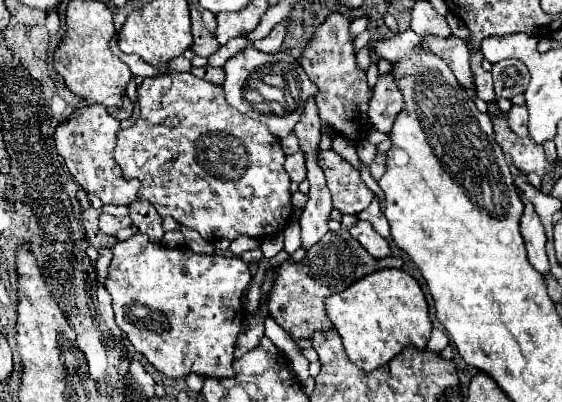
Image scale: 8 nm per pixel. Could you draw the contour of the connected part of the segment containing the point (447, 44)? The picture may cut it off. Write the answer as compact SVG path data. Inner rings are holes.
M427 34L421 40L421 50L429 50L427 54L435 54L441 60L445 60L445 64L453 70L453 74L461 82L461 86L473 88L473 76L471 76L471 66L469 66L469 48L459 36L451 34L449 38L441 38L441 36Z

